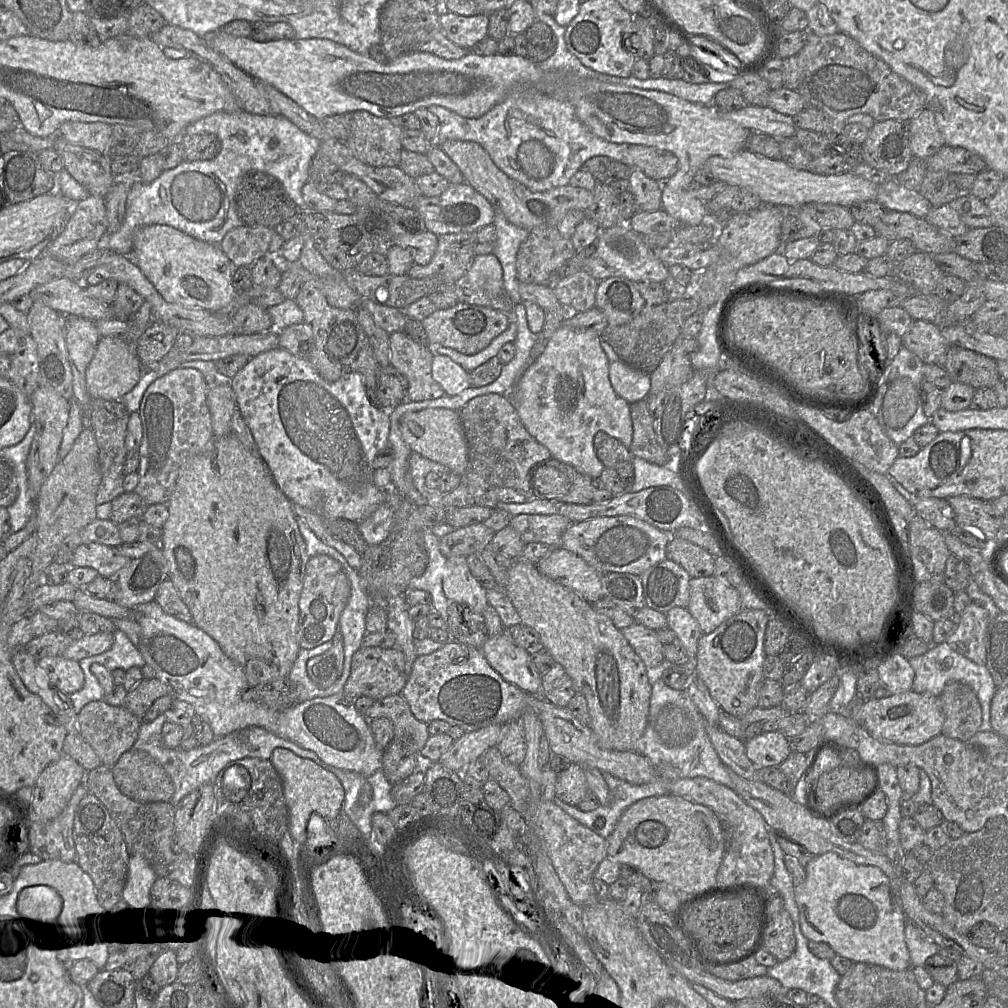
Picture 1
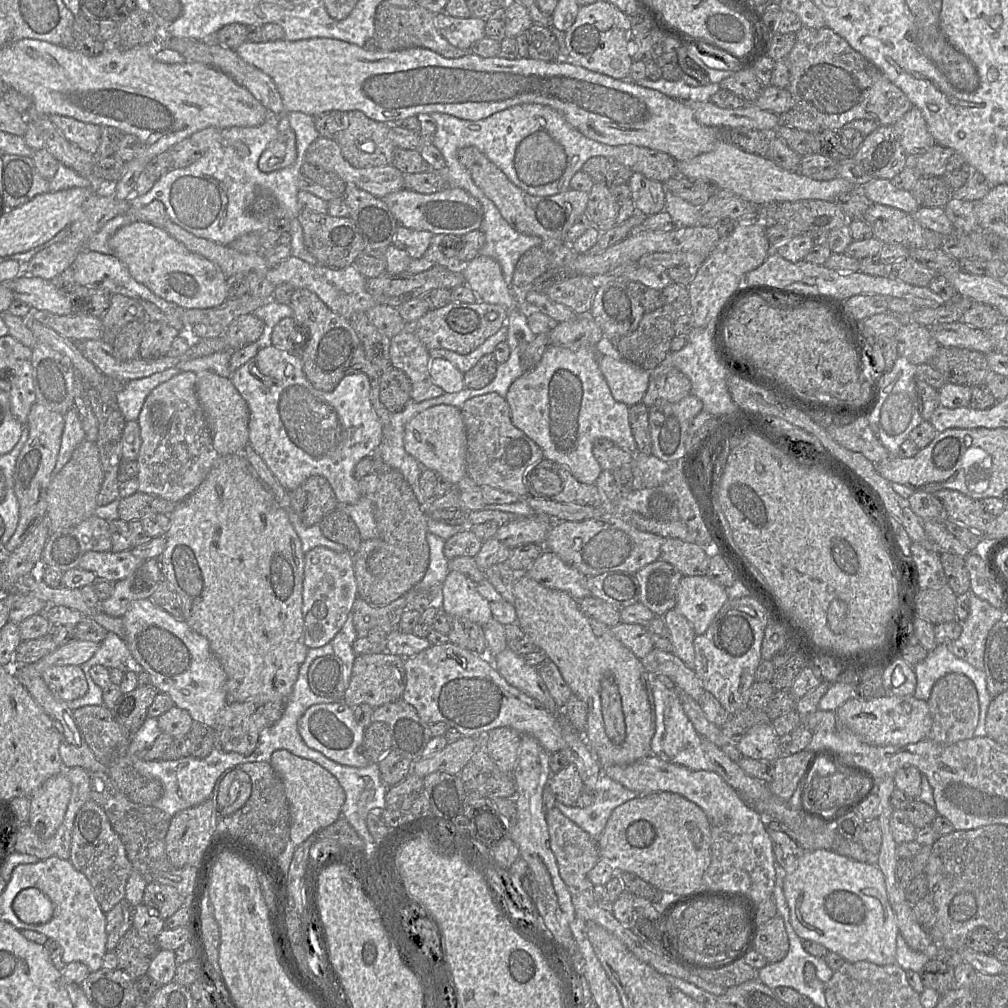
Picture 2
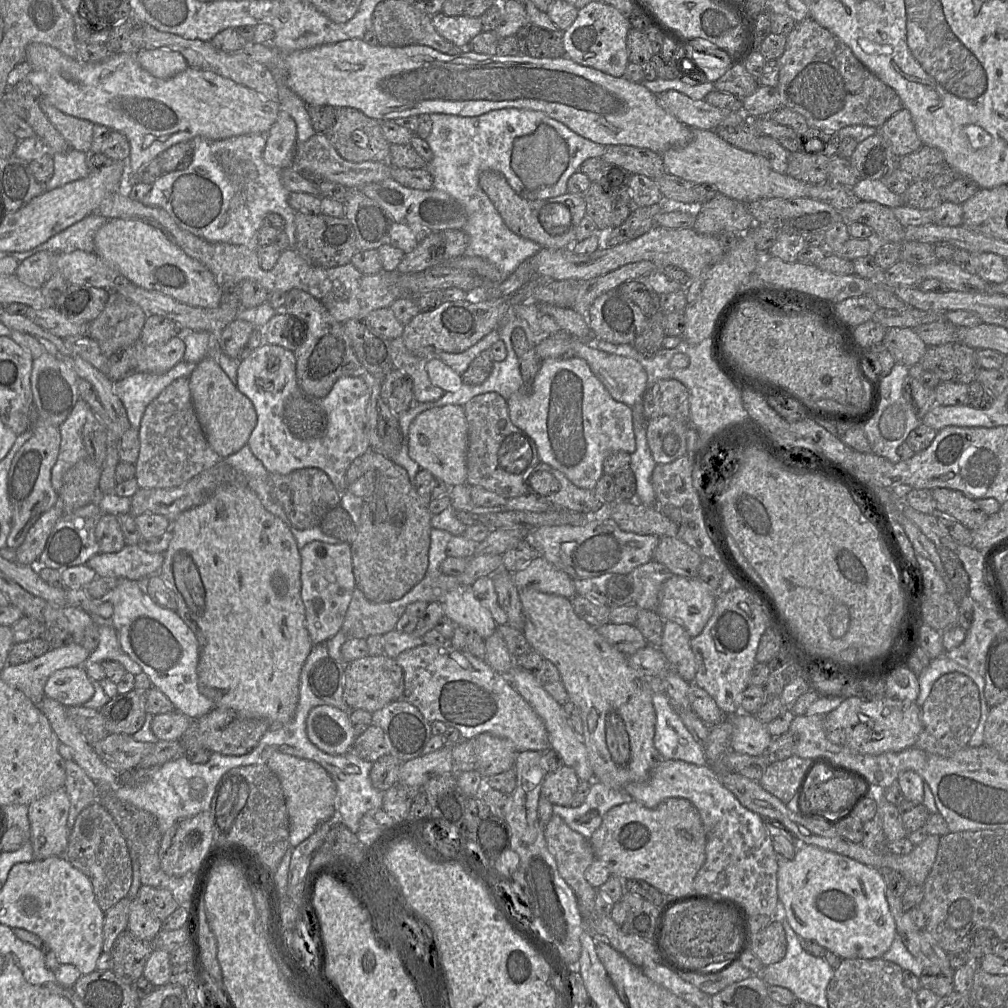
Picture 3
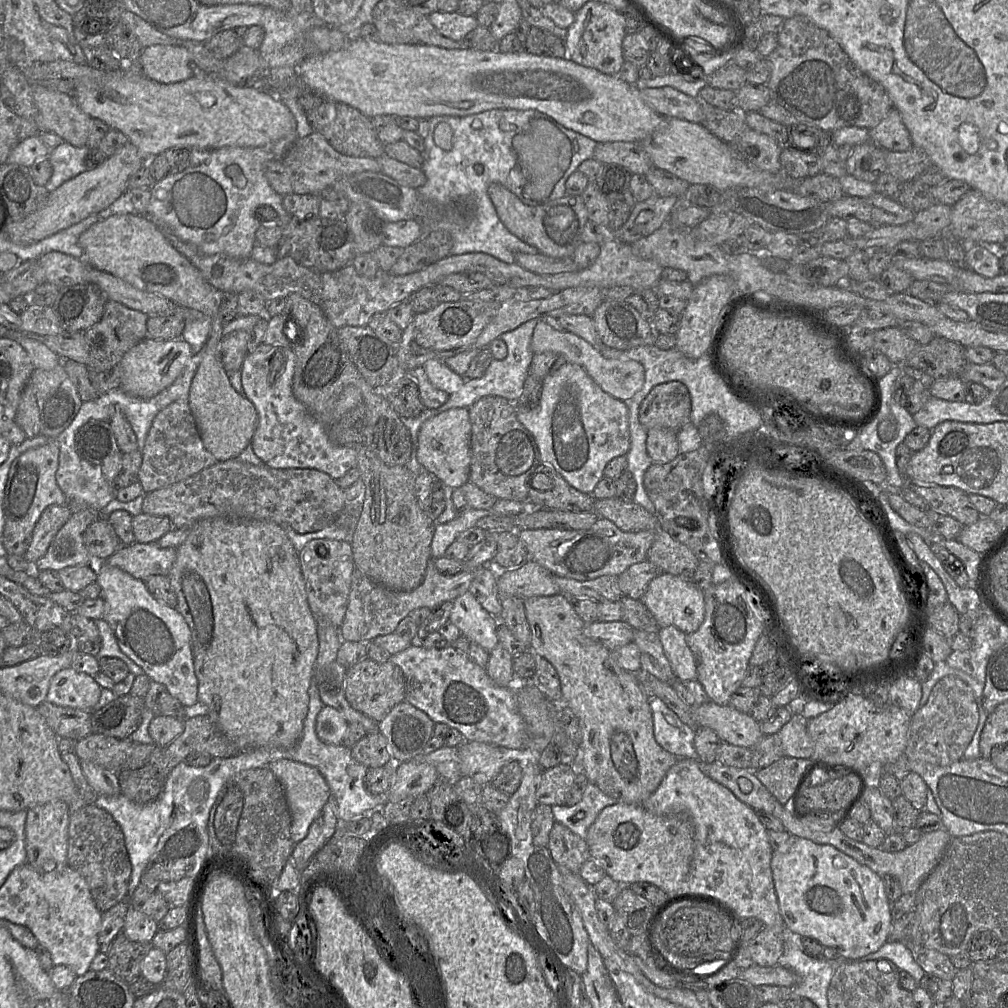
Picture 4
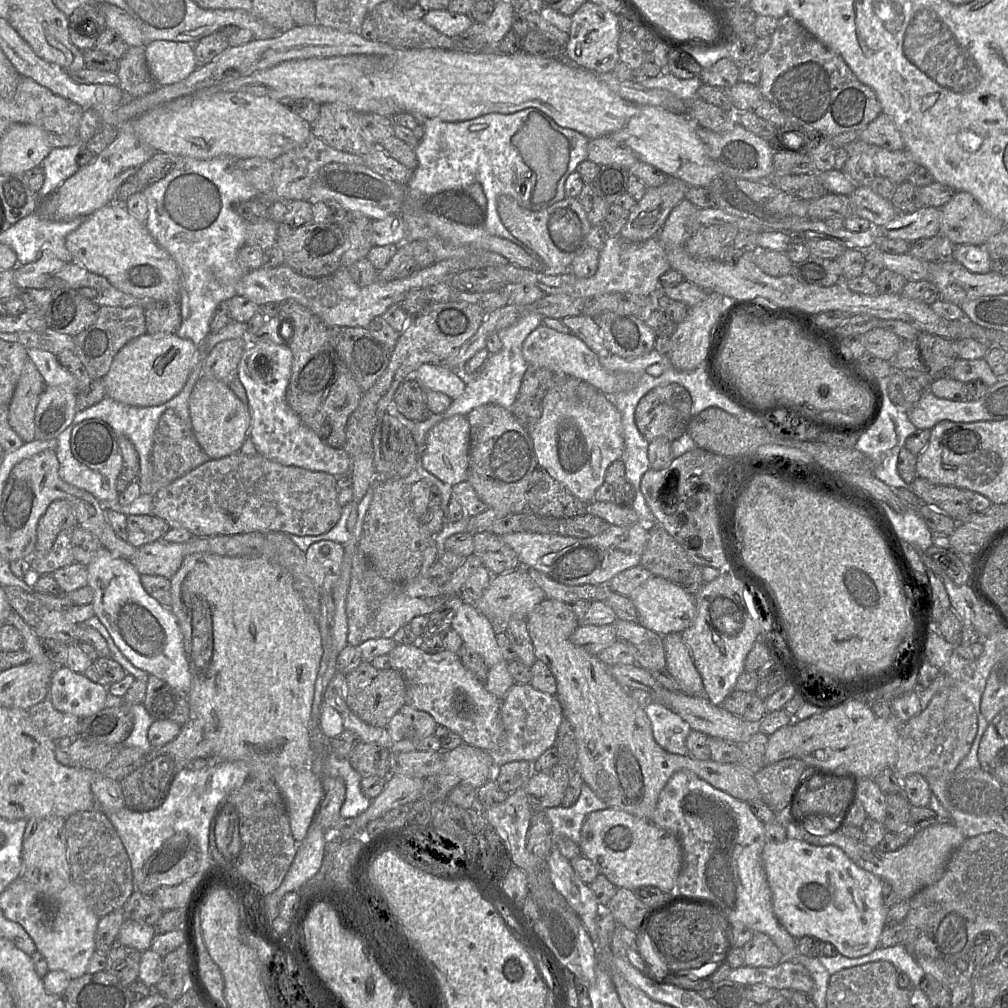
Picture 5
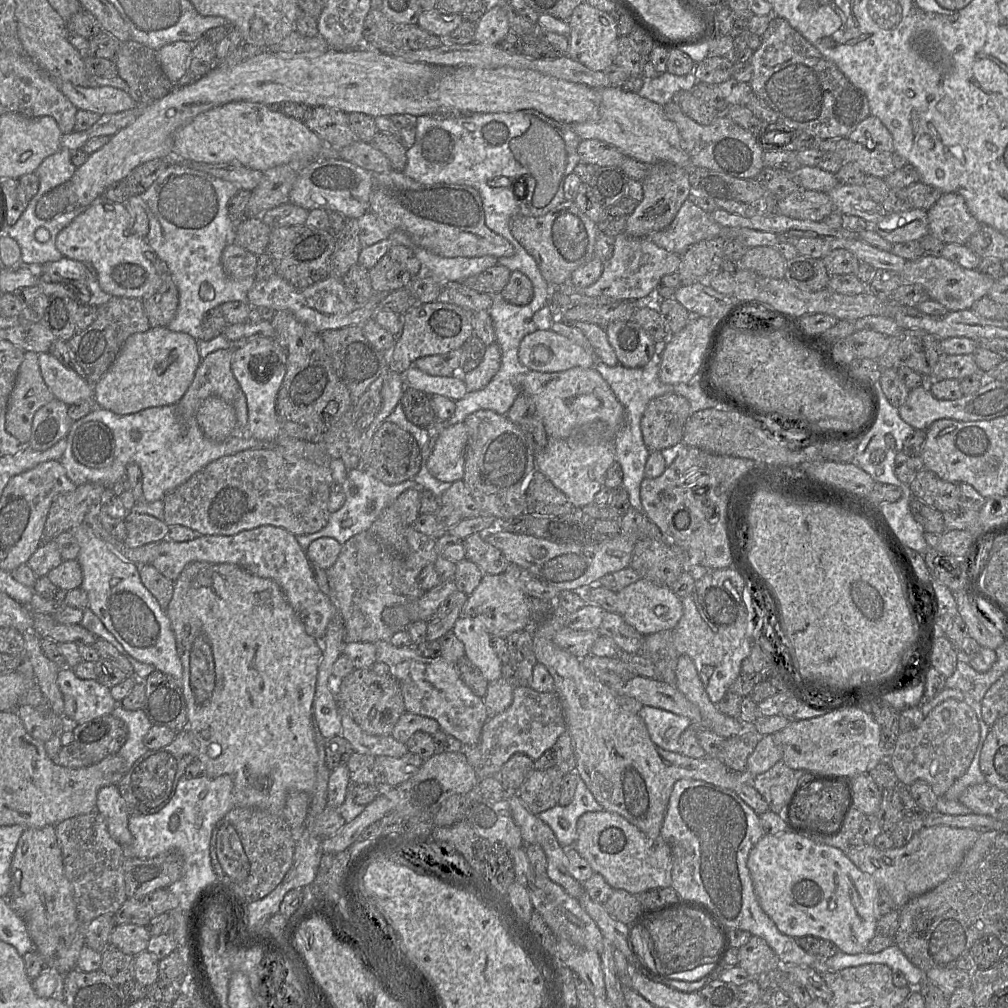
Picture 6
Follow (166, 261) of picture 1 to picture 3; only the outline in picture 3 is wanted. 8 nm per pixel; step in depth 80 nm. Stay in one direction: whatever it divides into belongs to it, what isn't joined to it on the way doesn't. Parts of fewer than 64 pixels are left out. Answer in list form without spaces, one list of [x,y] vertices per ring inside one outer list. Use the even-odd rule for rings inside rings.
[[[111,218],[94,236],[95,253],[136,286],[196,307],[220,305],[222,287],[201,262],[187,255],[160,229],[139,219]]]

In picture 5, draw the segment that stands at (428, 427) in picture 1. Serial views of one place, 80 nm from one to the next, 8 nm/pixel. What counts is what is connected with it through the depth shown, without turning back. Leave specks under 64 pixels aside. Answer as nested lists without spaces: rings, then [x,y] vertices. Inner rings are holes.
[[[455,415],[434,425],[427,434],[423,467],[442,482],[455,486],[468,479],[470,424],[465,415]]]

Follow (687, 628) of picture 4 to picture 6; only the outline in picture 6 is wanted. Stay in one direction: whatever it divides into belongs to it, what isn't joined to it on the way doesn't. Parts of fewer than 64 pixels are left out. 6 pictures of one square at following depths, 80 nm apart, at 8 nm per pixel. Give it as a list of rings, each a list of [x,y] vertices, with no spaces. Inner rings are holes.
[[[640,579],[619,592],[618,612],[624,621],[642,635],[649,635],[663,630],[673,630],[683,614],[681,599],[667,586]]]

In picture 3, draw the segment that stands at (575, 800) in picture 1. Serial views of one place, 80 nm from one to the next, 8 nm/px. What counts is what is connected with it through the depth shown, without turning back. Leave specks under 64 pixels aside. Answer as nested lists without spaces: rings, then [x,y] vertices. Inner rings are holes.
[[[564,765],[559,770],[547,774],[541,796],[544,796],[553,805],[571,807],[579,782],[574,769]]]

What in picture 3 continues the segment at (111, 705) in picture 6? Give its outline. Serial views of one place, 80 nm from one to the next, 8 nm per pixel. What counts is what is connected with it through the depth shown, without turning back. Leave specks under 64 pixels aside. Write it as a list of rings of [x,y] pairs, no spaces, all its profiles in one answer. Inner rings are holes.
[[[82,666],[55,671],[44,687],[46,697],[60,702],[65,707],[82,706],[94,693],[95,689]]]

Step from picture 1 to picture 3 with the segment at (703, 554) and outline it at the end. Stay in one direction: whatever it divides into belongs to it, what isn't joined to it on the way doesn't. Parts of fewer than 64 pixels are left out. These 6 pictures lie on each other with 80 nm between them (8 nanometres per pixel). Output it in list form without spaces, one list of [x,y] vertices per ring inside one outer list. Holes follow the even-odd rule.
[[[660,537],[653,552],[653,560],[666,566],[673,575],[695,578],[702,557],[677,537]]]

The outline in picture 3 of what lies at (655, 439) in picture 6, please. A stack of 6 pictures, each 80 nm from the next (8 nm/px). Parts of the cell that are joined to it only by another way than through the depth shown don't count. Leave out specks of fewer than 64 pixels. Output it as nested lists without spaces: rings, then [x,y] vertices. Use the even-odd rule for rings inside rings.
[[[675,379],[659,380],[643,396],[643,415],[648,421],[670,416],[689,422],[690,404],[687,388]]]

